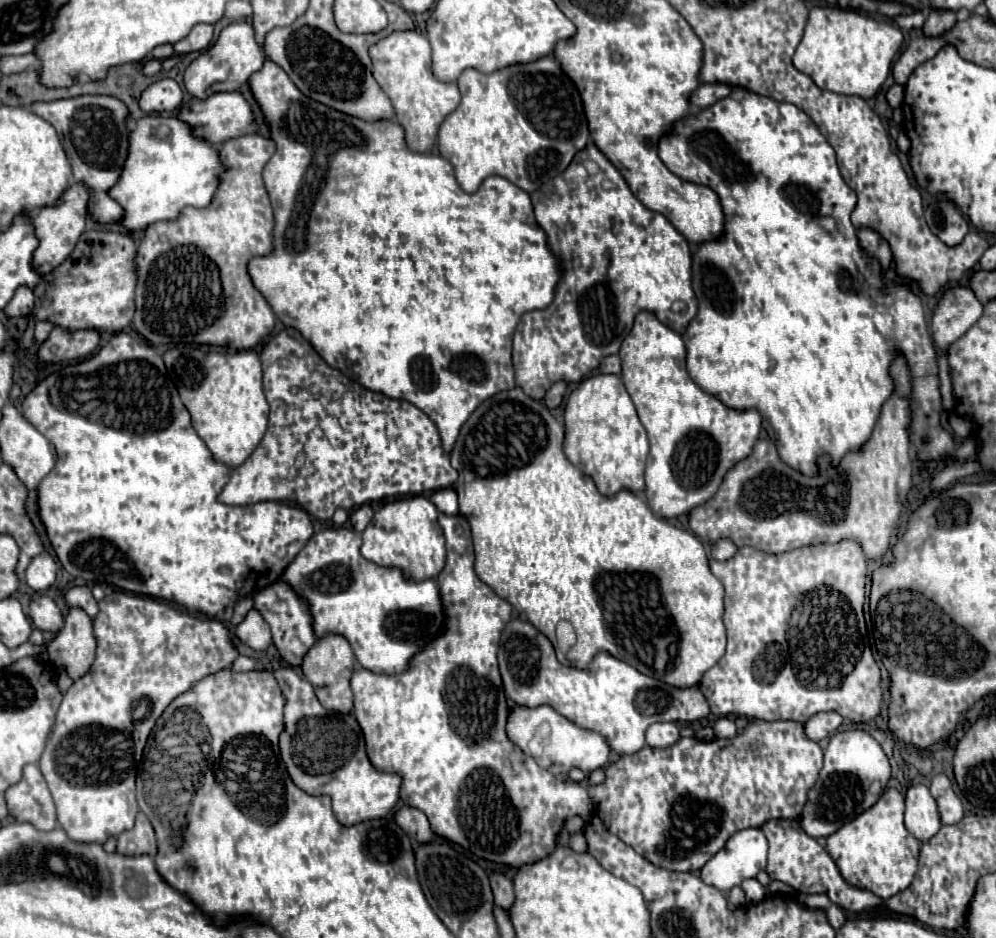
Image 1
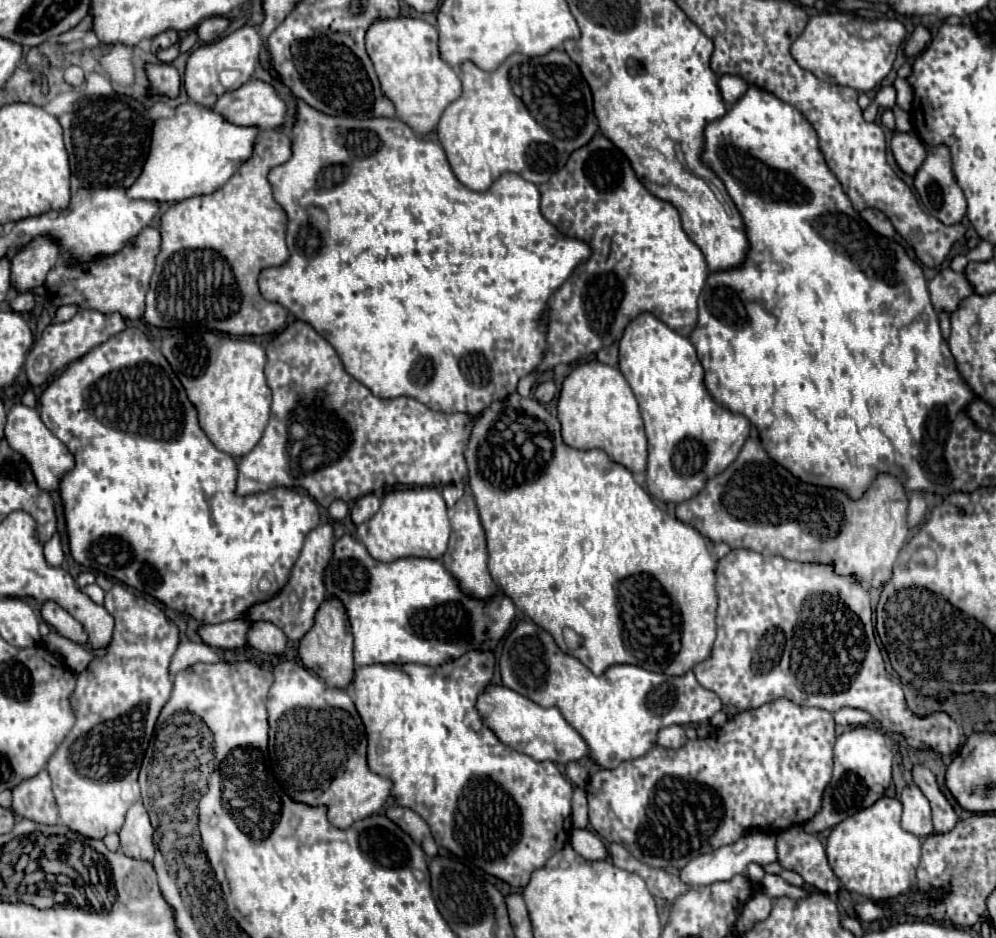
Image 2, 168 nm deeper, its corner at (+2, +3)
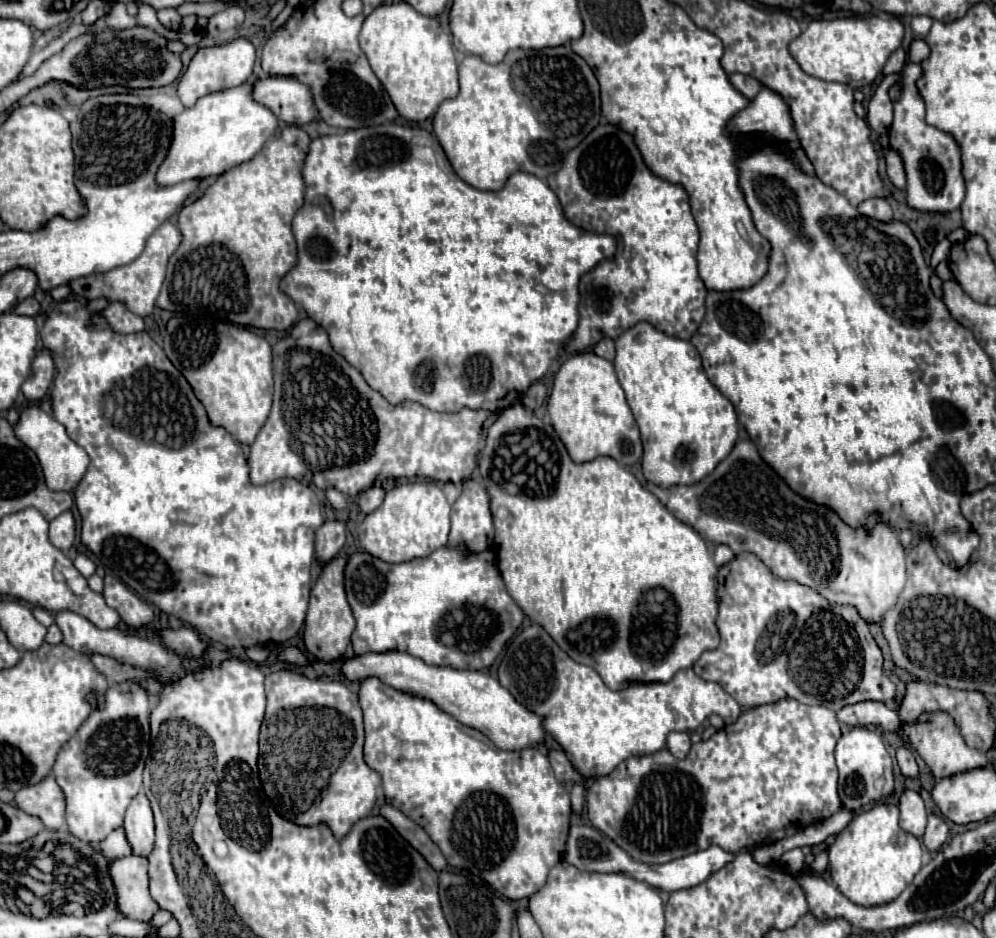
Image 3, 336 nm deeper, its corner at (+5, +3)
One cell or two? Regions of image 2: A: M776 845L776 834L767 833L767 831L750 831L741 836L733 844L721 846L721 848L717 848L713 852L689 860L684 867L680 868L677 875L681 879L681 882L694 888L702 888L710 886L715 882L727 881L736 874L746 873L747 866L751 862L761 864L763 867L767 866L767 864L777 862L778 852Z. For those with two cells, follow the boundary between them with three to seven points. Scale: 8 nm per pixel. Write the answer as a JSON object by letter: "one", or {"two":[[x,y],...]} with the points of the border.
{"A":"one"}

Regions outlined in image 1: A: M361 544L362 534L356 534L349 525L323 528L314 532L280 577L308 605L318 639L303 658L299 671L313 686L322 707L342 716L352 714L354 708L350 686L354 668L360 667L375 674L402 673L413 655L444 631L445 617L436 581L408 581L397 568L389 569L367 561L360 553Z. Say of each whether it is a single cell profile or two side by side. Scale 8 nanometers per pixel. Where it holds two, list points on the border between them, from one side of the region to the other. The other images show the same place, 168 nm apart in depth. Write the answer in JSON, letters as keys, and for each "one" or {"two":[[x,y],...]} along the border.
{"A":{"two":[[318,639],[327,633],[340,634],[354,654],[357,666]]}}

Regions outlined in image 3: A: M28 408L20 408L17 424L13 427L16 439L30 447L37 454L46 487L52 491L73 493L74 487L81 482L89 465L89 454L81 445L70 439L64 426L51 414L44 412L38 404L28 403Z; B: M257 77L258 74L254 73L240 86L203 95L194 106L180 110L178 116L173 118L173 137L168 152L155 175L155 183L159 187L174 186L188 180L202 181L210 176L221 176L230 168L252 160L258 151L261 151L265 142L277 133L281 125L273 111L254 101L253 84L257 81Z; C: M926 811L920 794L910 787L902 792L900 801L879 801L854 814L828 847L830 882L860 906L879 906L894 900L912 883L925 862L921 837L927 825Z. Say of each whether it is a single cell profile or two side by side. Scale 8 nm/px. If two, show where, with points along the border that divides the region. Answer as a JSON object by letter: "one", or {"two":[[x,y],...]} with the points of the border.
{"A":"one","B":"one","C":{"two":[[896,802],[895,804],[898,807],[898,824],[920,839]]}}

